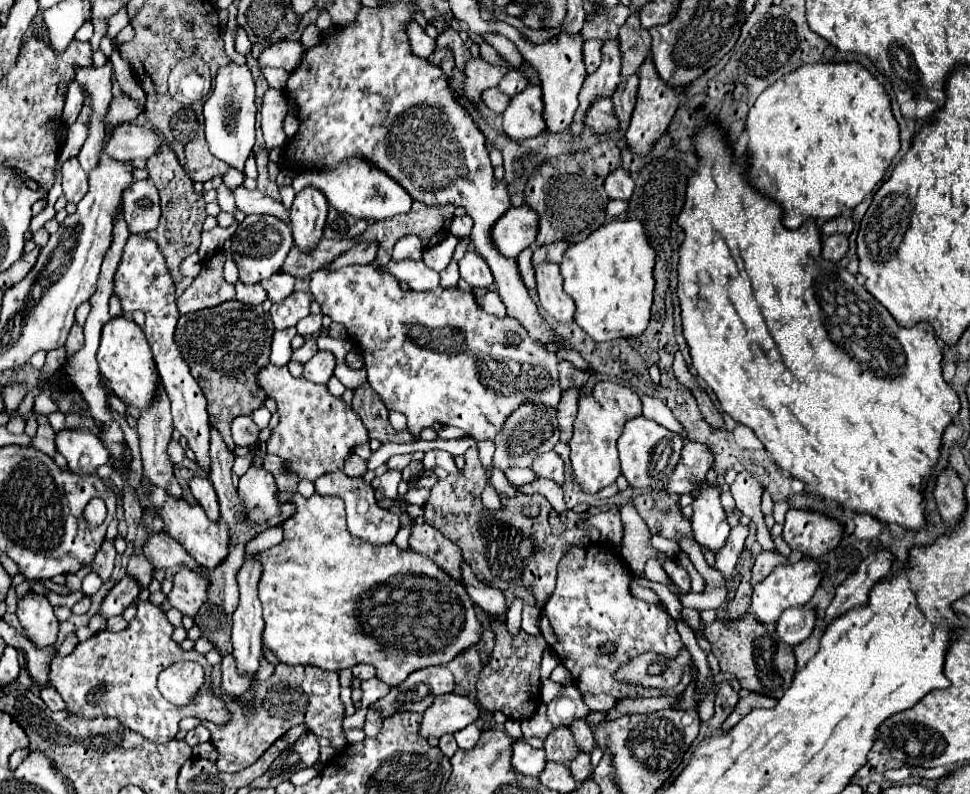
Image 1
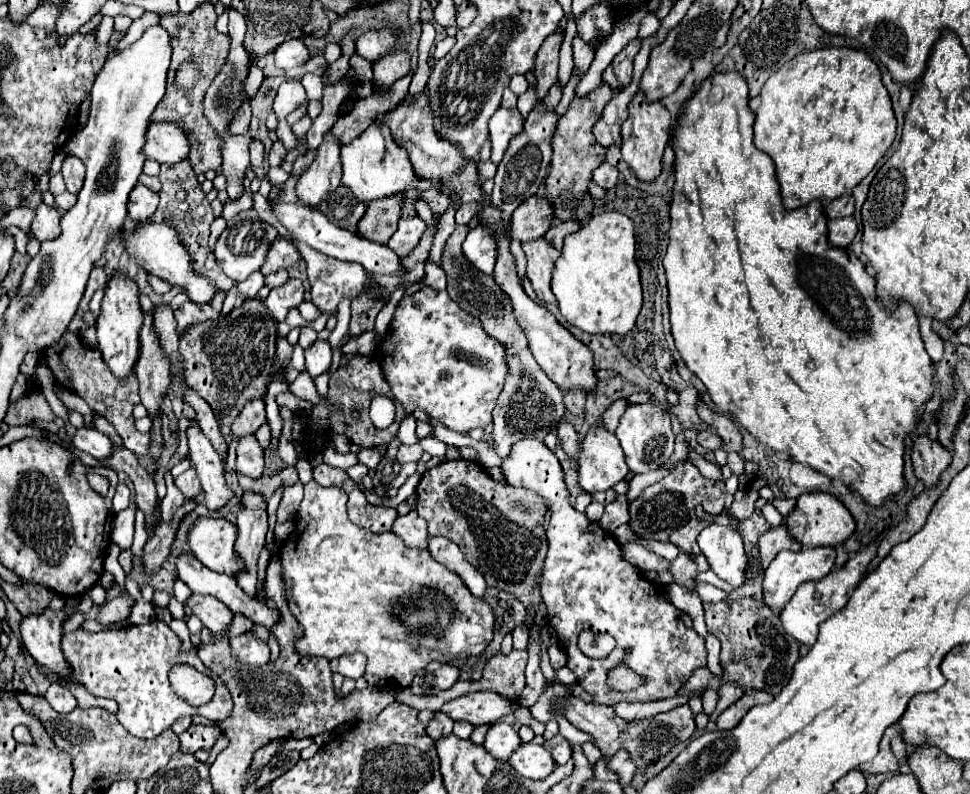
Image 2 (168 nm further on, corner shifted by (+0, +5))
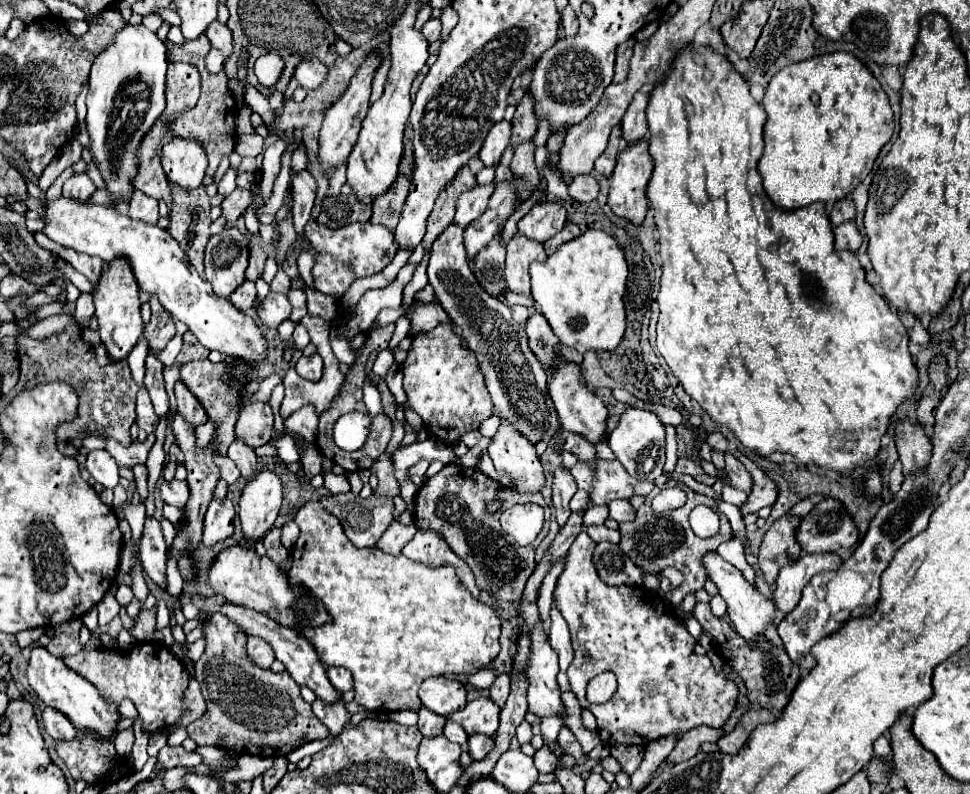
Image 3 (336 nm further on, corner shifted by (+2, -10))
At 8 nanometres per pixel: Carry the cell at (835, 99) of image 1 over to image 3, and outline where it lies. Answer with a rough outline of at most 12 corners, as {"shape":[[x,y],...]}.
{"shape":[[846,51],[780,69],[762,105],[764,191],[850,197],[894,131]]}

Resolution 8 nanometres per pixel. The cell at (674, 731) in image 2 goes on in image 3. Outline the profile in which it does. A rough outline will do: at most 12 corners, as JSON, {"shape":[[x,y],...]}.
{"shape":[[542,623],[530,629],[528,709],[566,717],[558,655]]}

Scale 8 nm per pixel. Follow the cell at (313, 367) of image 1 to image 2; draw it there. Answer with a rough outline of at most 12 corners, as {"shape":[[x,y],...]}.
{"shape":[[316,340],[306,354],[306,372],[312,378],[332,364],[328,340]]}

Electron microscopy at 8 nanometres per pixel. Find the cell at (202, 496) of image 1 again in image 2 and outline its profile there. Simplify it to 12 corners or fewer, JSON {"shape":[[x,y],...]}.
{"shape":[[190,466],[174,482],[190,500],[204,494],[196,468]]}

